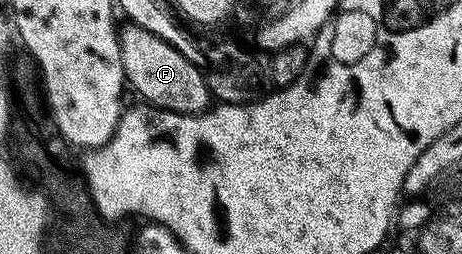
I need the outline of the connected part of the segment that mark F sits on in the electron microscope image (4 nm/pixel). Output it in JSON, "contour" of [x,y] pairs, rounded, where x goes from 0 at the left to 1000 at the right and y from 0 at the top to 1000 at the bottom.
{"contour":[[[281,91],[268,102],[258,114],[266,295],[273,331],[281,346],[286,335],[316,409],[377,445],[435,445],[459,409],[448,307],[431,256],[409,248],[392,201],[377,193],[357,154],[331,138],[331,122],[314,122],[314,106]]]}

